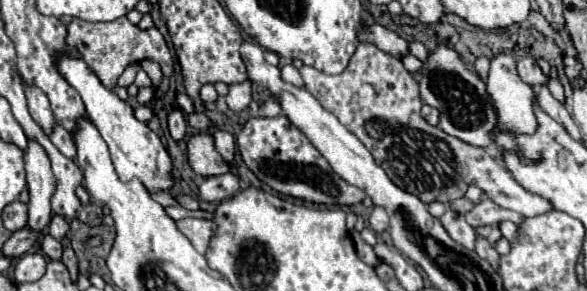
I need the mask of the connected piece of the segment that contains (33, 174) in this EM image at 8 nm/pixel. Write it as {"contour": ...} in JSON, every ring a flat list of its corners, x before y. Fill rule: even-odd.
{"contour":[[36,142,28,144,28,150,24,154,26,164,26,180,30,190,30,202,28,202,28,228,36,232,44,232,48,228,48,222,52,220,52,208,50,198,52,190,52,168,48,166,48,156]]}

